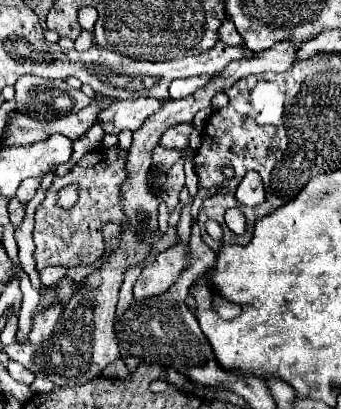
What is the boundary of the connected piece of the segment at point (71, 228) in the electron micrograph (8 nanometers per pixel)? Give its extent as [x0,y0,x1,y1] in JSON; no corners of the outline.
[35,144,127,270]

